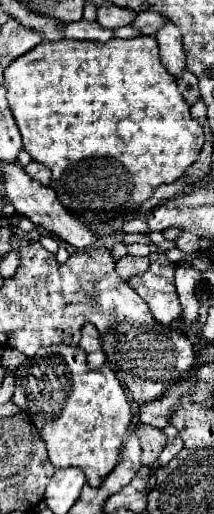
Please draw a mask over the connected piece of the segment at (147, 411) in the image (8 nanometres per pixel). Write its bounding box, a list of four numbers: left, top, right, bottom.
[139,377,195,429]

